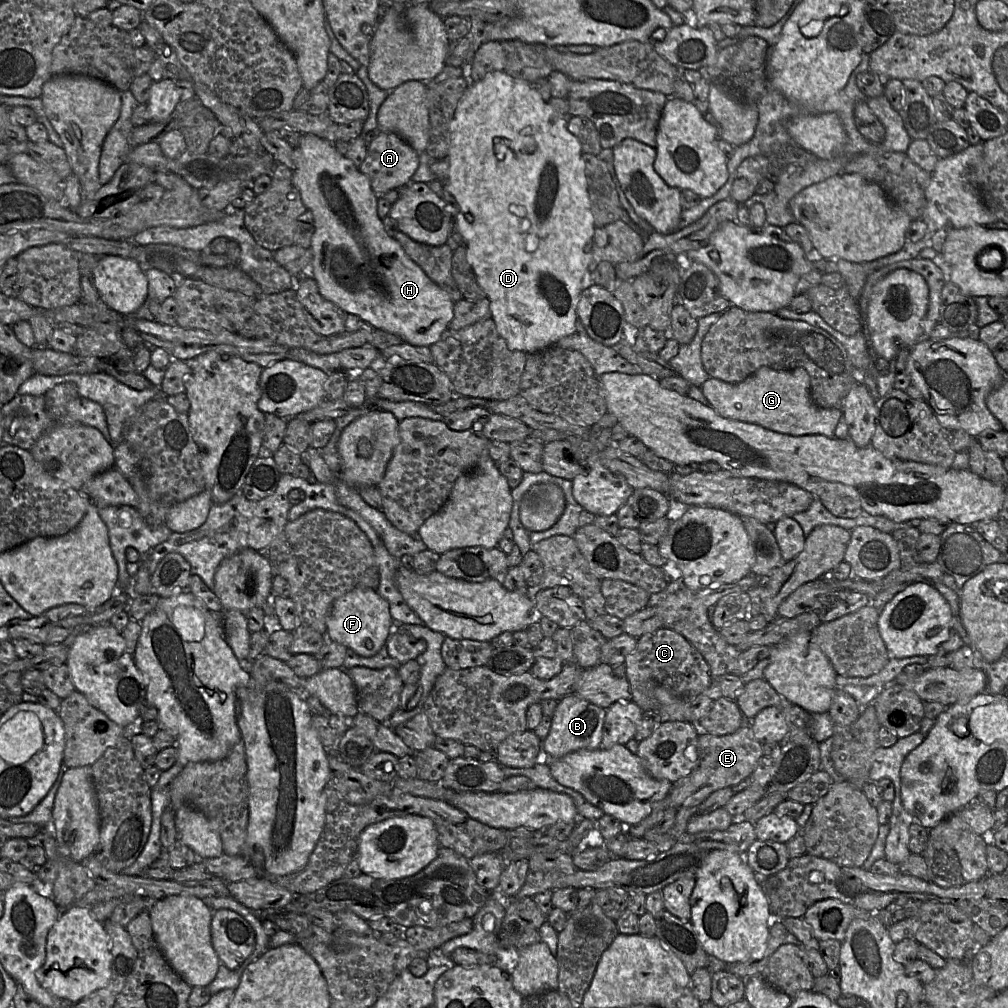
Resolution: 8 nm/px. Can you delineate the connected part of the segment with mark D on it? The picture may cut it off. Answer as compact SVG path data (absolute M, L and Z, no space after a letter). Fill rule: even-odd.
M492 72L487 74L479 81L472 82L468 89L465 91L461 97L457 108L455 110L454 116L450 123L450 143L449 143L449 153L447 160L449 162L449 173L446 181L441 181L448 184L448 192L454 198L455 215L454 222L457 225L458 231L464 238L466 243L466 259L471 265L478 284L484 290L486 298L490 302L490 317L495 322L500 336L506 341L507 346L511 350L521 351L527 354L533 354L540 350L546 349L550 346L556 345L556 343L563 337L572 334L575 331L576 324L578 321L577 315L577 305L584 289L593 284L591 273L592 271L601 263L603 260L596 262L592 253L593 248L593 236L596 229L594 216L591 210L591 203L589 199L588 184L585 174L585 163L583 160L583 150L579 140L567 129L567 116L557 112L548 102L546 102L541 94L533 88L527 81L522 79L516 79L510 75L503 72Z

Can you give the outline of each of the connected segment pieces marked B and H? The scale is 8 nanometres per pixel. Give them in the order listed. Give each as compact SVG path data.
M570 694L558 701L551 717L549 734L542 740L543 762L560 759L579 750L596 750L601 747L603 723L606 715L604 708L598 707L577 694Z
M302 133L299 145L294 148L294 162L293 182L314 219L309 275L317 283L319 292L345 313L359 316L375 329L397 334L403 341L427 347L439 341L453 319L454 301L386 232L377 214L379 196L373 191L368 176L341 155L334 143L311 133Z

